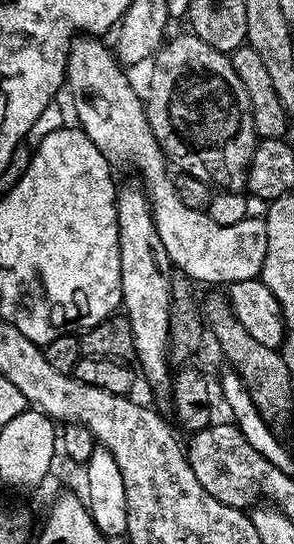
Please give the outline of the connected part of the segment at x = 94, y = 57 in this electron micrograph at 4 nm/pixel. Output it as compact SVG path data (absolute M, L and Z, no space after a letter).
M76 37L71 40L68 48L68 74L66 76L66 91L72 94L72 107L76 110L75 122L80 130L98 145L98 153L106 157L109 165L116 163L133 163L136 171L141 175L142 186L148 197L148 204L152 206L154 225L158 229L158 237L162 237L162 245L166 245L166 253L170 257L173 268L181 275L200 283L221 283L227 285L234 281L255 279L260 274L262 265L266 261L266 225L263 218L247 217L234 225L218 225L205 212L190 209L184 204L182 197L178 197L175 178L170 174L170 164L164 150L158 145L154 133L150 129L145 100L132 88L128 75L124 71L113 48L108 47L96 37Z

